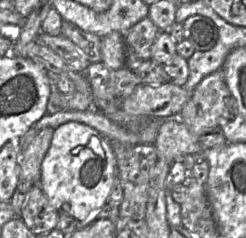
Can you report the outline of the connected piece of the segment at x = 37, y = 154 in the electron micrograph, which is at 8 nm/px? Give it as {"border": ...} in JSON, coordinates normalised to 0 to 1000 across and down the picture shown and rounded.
{"border":[[[215,538],[167,542],[106,630],[81,639],[81,727],[130,773],[159,773],[167,689],[203,618]]]}

